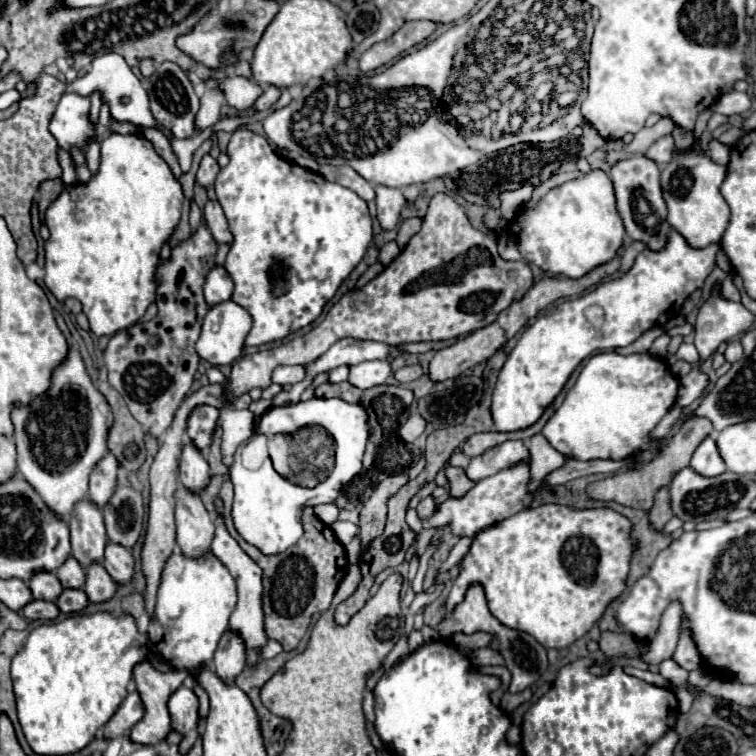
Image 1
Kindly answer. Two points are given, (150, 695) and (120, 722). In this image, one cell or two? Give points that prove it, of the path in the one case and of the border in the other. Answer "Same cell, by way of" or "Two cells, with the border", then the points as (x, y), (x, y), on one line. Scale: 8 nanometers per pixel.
Two cells, with the border (129, 734), (130, 730), (143, 718), (143, 715), (145, 714), (144, 703), (143, 701), (141, 701), (141, 696), (137, 691)

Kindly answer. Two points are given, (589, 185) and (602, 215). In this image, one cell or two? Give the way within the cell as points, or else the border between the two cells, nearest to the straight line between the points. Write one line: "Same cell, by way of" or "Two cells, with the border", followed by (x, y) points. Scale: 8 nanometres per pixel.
Same cell, by way of (594, 207)

